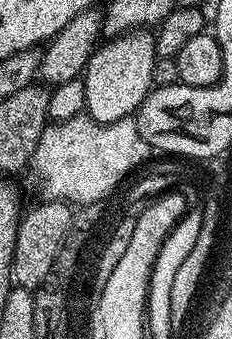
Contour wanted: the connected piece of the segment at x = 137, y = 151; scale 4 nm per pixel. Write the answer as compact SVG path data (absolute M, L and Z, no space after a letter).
M83 112L72 120L47 123L26 176L41 201L53 201L57 197L90 201L99 195L114 194L130 170L136 169L151 150L144 136L140 136L138 123L133 117L97 122Z

